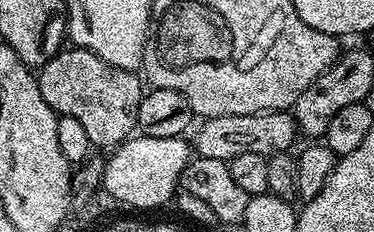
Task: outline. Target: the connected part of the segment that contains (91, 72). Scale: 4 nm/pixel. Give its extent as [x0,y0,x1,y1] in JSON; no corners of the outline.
[38,46,142,149]

